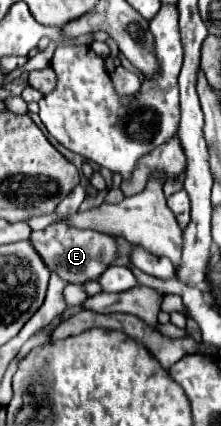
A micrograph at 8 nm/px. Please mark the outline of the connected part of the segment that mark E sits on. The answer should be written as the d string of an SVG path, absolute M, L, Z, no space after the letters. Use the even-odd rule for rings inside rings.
M62 220L46 226L44 230L32 232L30 240L38 250L38 254L46 260L46 266L50 270L56 270L58 276L62 276L62 280L70 284L84 284L86 280L98 278L108 266L112 266L116 258L116 242L110 236L94 230L74 228L74 226L70 228Z

